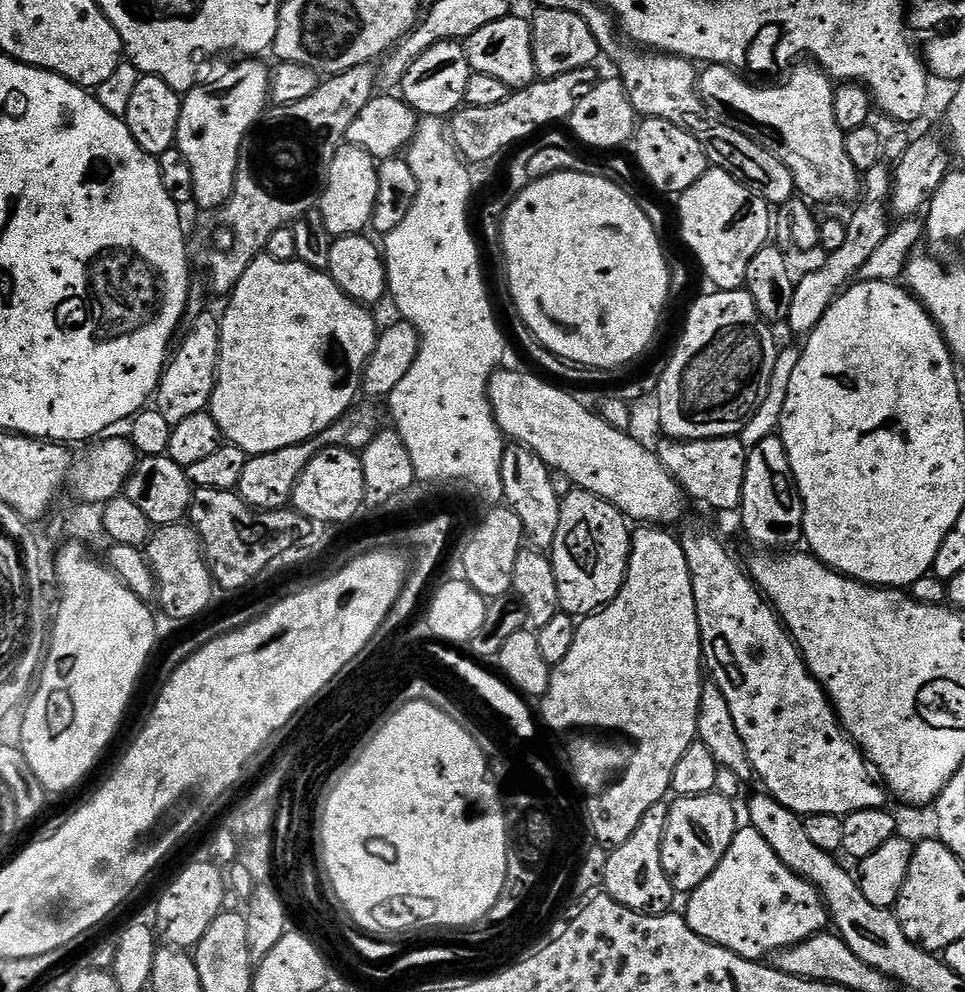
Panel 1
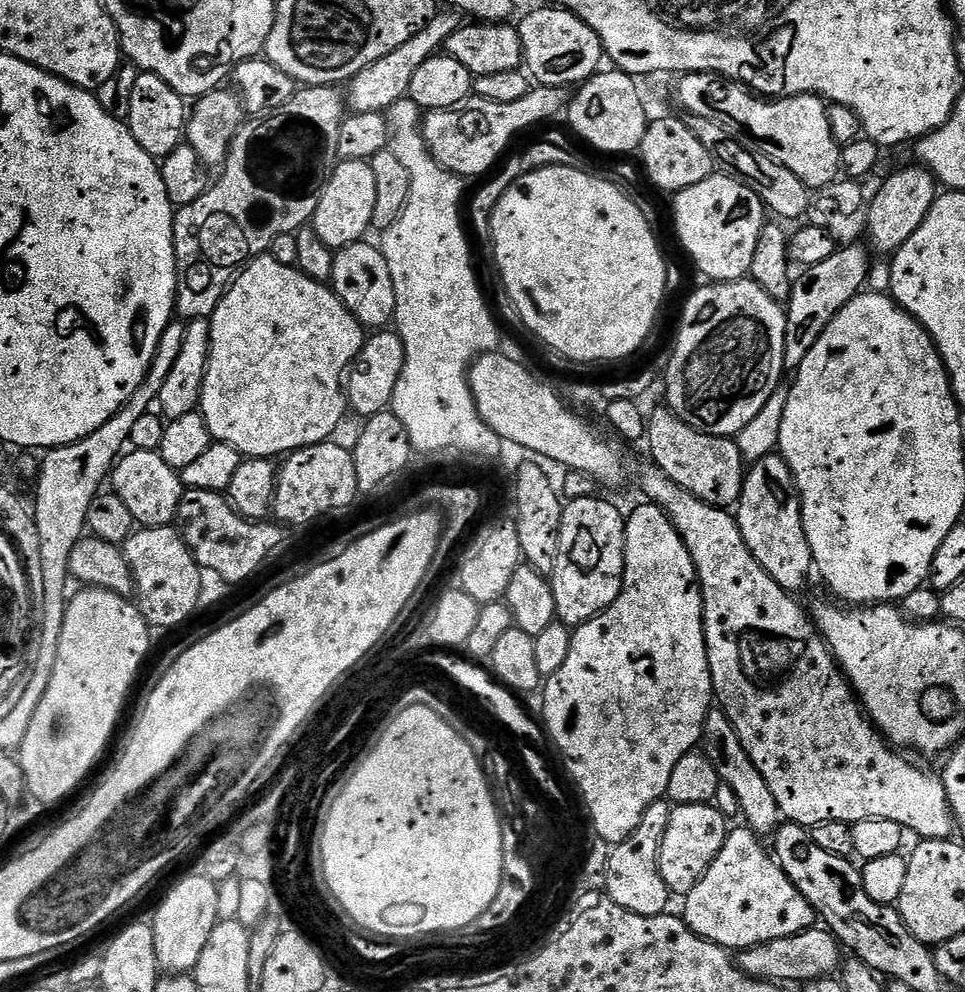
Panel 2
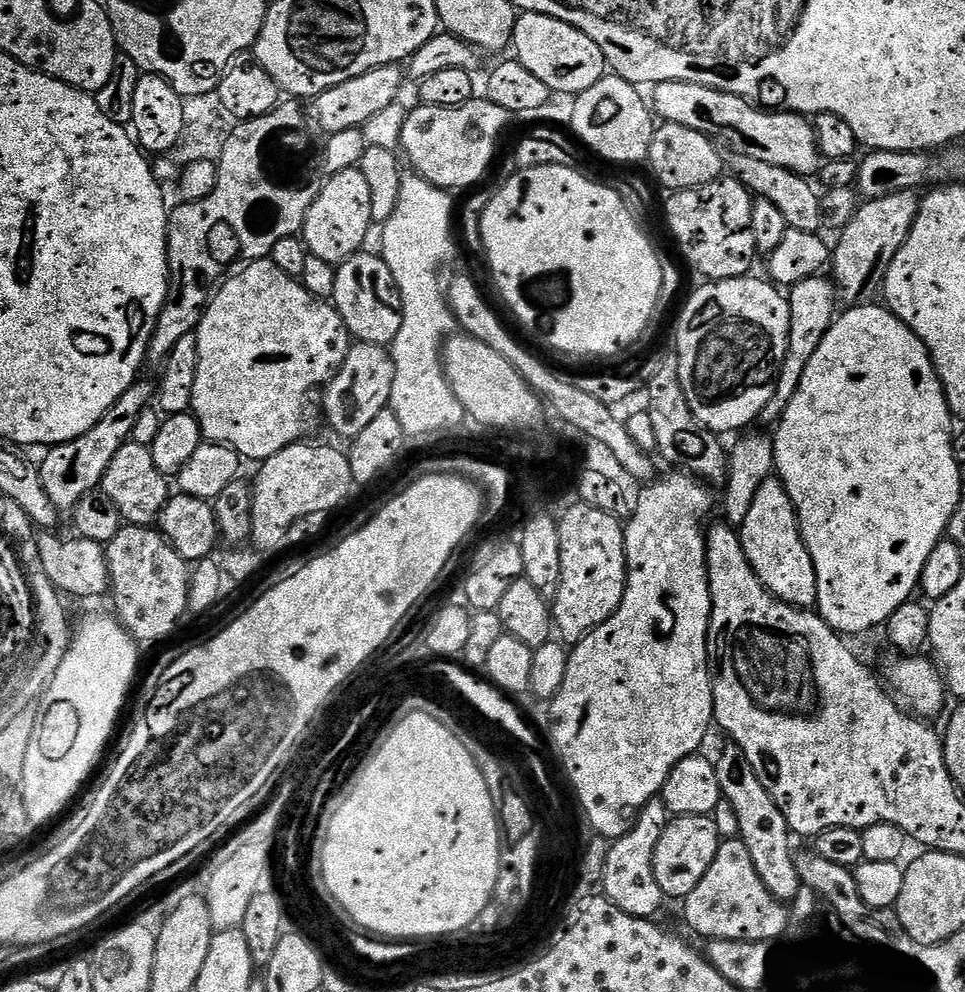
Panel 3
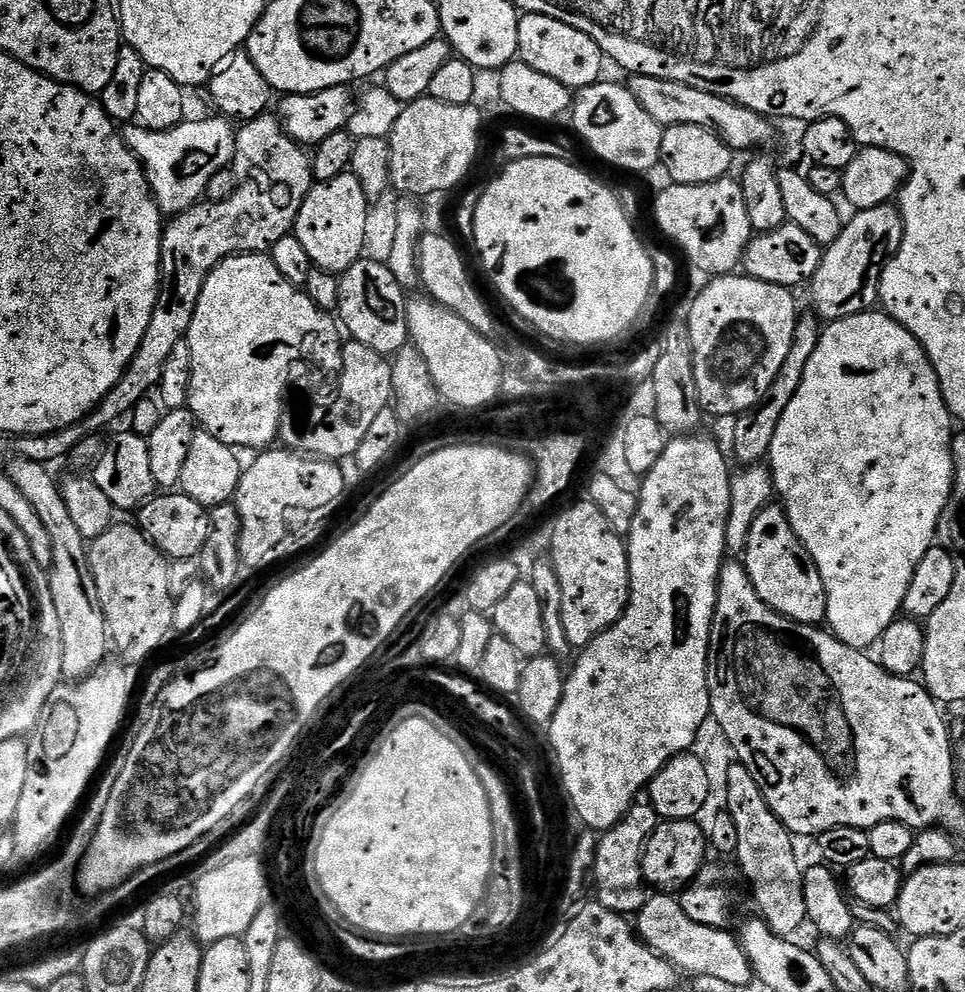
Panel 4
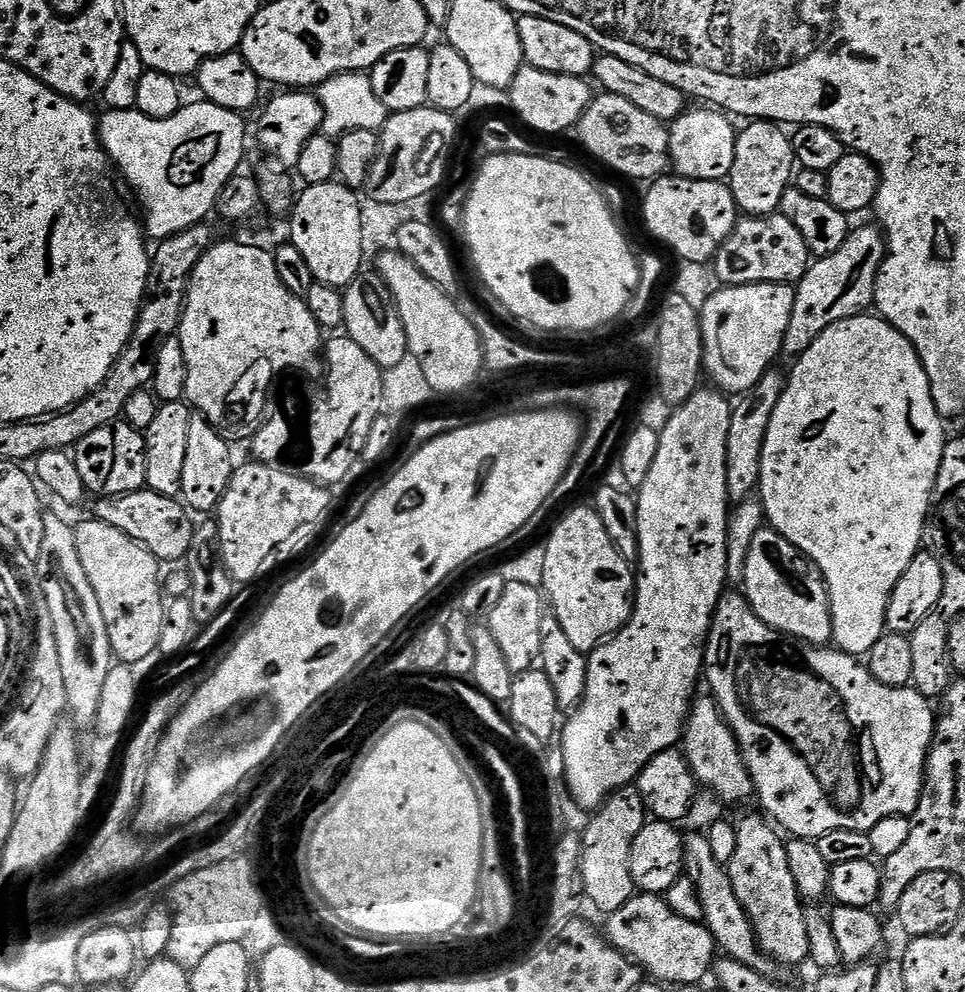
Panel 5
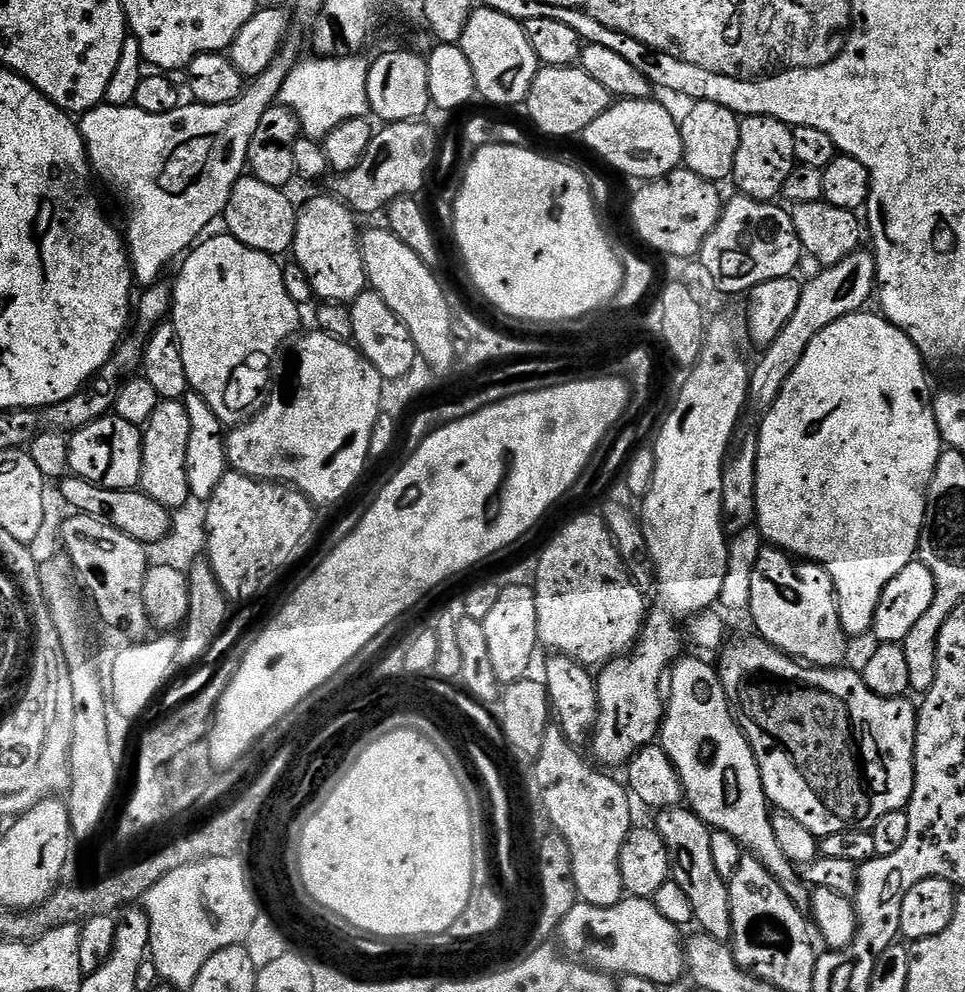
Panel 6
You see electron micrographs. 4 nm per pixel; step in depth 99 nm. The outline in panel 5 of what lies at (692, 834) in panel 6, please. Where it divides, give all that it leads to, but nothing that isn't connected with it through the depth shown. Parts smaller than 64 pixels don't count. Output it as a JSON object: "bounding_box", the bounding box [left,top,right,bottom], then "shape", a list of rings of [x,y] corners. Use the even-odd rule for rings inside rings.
{"bounding_box":[684,834,773,976],"shape":[[[700,834],[700,836],[692,837],[689,835],[685,839],[684,870],[687,879],[691,880],[693,886],[696,887],[696,893],[704,911],[703,923],[708,925],[710,934],[716,940],[717,949],[725,957],[742,962],[764,976],[772,976],[773,961],[760,951],[750,918],[742,902],[738,902],[738,894],[734,894],[734,886],[728,877],[727,867],[720,864],[718,858],[714,858],[714,850],[710,850],[707,835]]]}

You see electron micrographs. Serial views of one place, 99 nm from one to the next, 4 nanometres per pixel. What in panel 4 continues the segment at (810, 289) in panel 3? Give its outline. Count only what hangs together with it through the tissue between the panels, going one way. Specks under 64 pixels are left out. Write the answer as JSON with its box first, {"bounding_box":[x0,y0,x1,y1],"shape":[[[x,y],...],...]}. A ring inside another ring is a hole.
{"bounding_box":[732,315,821,466],"shape":[[[801,315],[796,321],[790,354],[786,354],[786,362],[782,362],[782,370],[778,370],[778,378],[774,378],[768,394],[761,396],[760,401],[748,412],[741,412],[735,417],[733,424],[736,425],[732,428],[732,452],[736,455],[737,465],[751,466],[761,463],[767,457],[774,438],[774,430],[778,430],[778,421],[782,419],[786,406],[790,406],[790,398],[798,394],[798,386],[802,382],[806,362],[810,362],[810,354],[814,354],[818,346],[821,331],[821,321],[815,315]]]}

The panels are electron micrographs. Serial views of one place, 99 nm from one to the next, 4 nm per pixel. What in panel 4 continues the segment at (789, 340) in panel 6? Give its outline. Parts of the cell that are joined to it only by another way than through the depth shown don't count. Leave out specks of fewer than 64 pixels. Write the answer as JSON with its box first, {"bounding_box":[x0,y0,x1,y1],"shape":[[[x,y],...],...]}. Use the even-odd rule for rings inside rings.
{"bounding_box":[810,204,904,322],"shape":[[[879,204],[865,212],[856,212],[853,217],[845,223],[838,238],[823,249],[818,270],[810,281],[815,315],[824,322],[867,312],[877,303],[884,266],[895,256],[902,242],[904,223],[899,207]]]}

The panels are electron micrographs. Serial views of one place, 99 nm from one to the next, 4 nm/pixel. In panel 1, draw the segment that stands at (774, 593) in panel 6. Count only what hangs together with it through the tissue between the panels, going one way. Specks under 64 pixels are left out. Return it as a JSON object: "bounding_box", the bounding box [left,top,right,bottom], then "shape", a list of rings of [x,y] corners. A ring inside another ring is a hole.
{"bounding_box":[738,435,804,550],"shape":[[[779,435],[762,438],[749,451],[738,516],[744,519],[745,534],[761,549],[792,550],[804,540],[804,503]]]}

